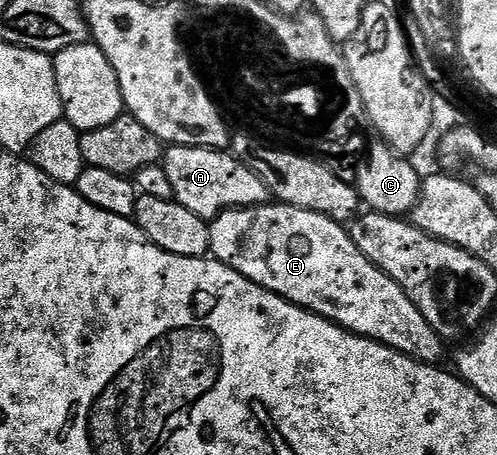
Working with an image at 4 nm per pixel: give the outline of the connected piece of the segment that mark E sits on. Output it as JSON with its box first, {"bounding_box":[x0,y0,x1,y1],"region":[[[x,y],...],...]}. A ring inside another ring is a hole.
{"bounding_box":[208,203,446,366],"region":[[[269,203],[267,205],[257,205],[255,209],[227,209],[225,213],[219,213],[216,217],[211,218],[208,230],[210,231],[211,256],[215,260],[221,261],[223,265],[229,265],[231,269],[238,271],[255,285],[261,285],[266,291],[276,293],[279,297],[285,297],[290,303],[301,305],[303,309],[309,309],[311,313],[317,313],[318,316],[324,317],[327,321],[333,321],[335,325],[341,325],[350,333],[357,333],[360,337],[368,337],[371,341],[377,341],[380,345],[390,347],[402,355],[413,357],[415,361],[422,361],[426,365],[435,366],[439,366],[443,362],[440,360],[443,359],[444,348],[446,348],[444,338],[437,335],[434,327],[430,327],[430,323],[426,323],[426,319],[422,319],[422,311],[418,311],[418,307],[414,307],[414,303],[410,303],[406,291],[402,291],[402,287],[398,287],[398,283],[394,283],[394,279],[390,279],[377,265],[370,263],[370,259],[366,259],[366,255],[362,255],[362,251],[358,251],[358,247],[354,247],[351,232],[341,222],[332,221],[326,215],[306,211],[302,207],[294,207],[283,203]]]}

